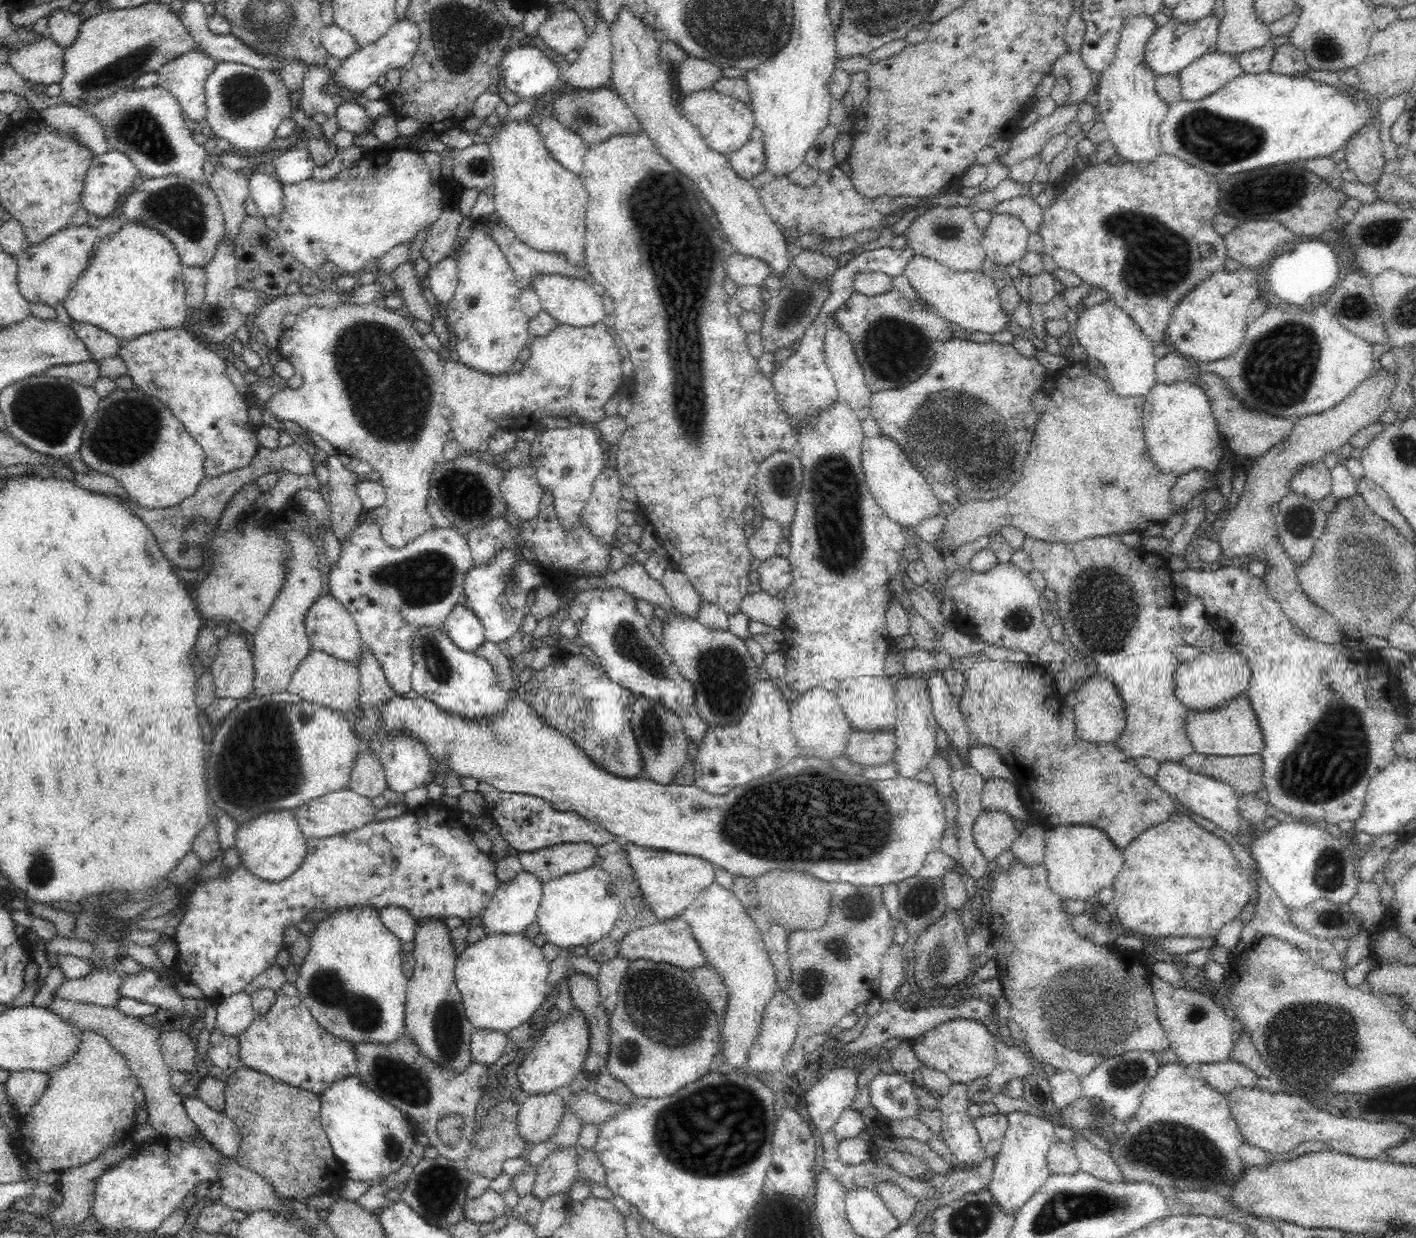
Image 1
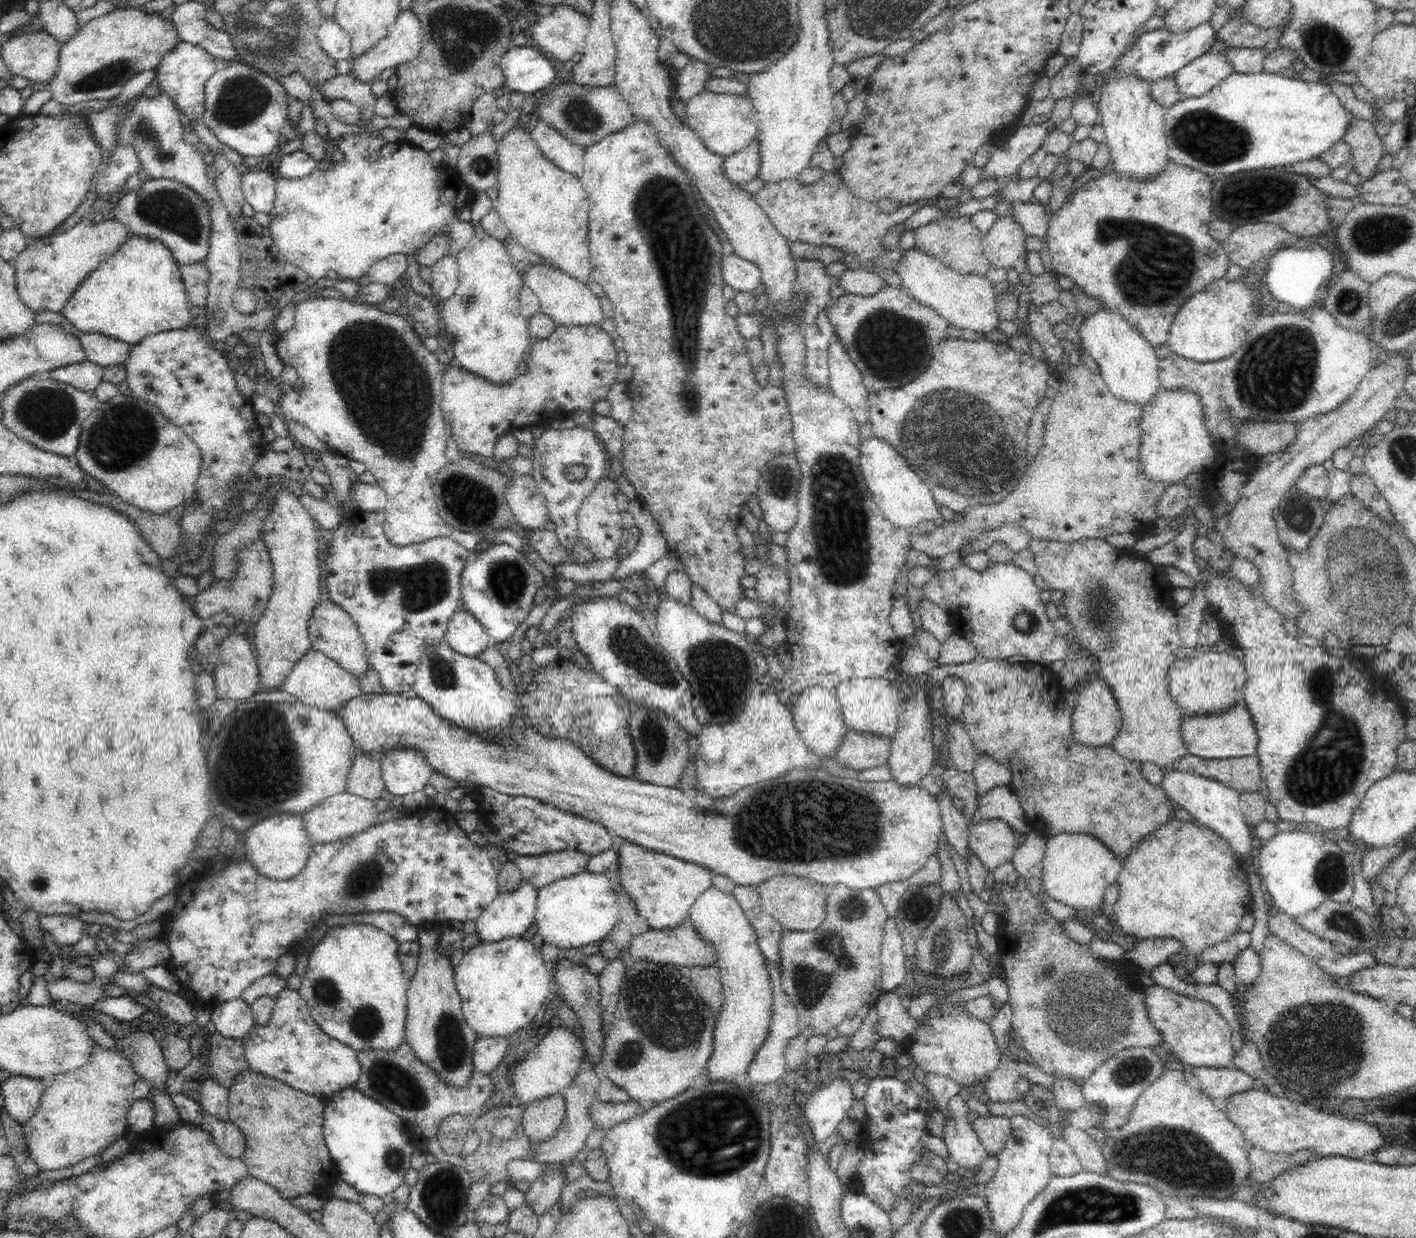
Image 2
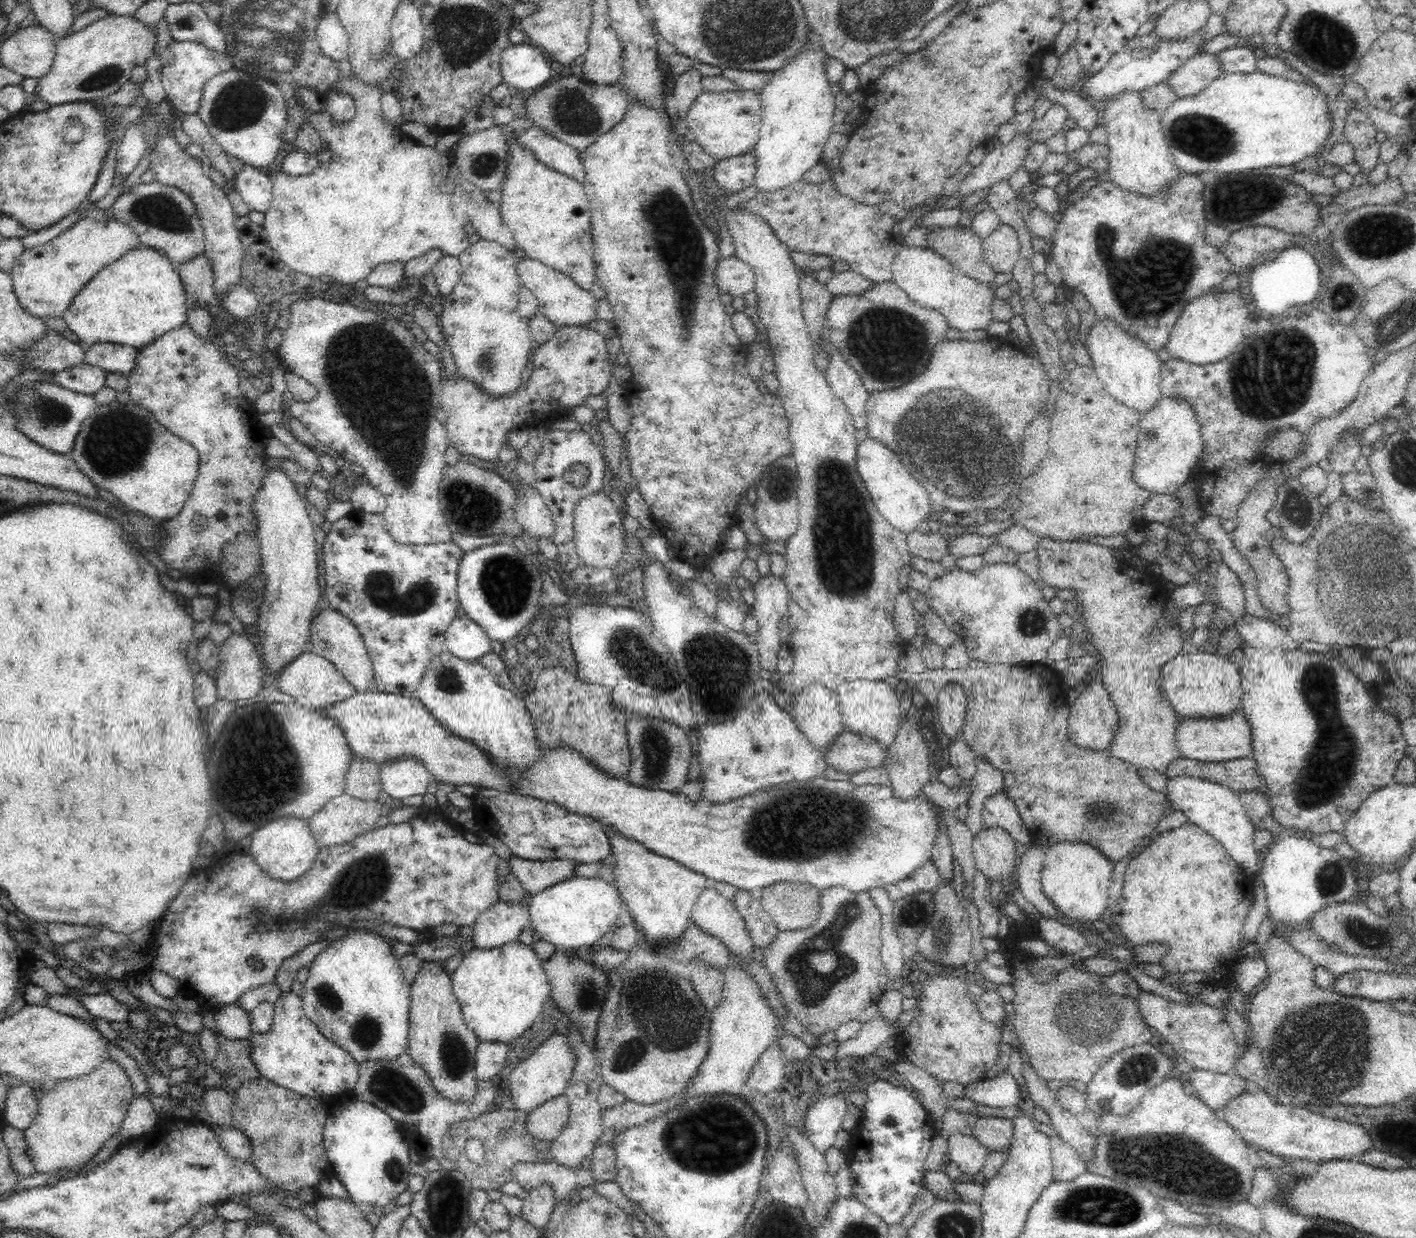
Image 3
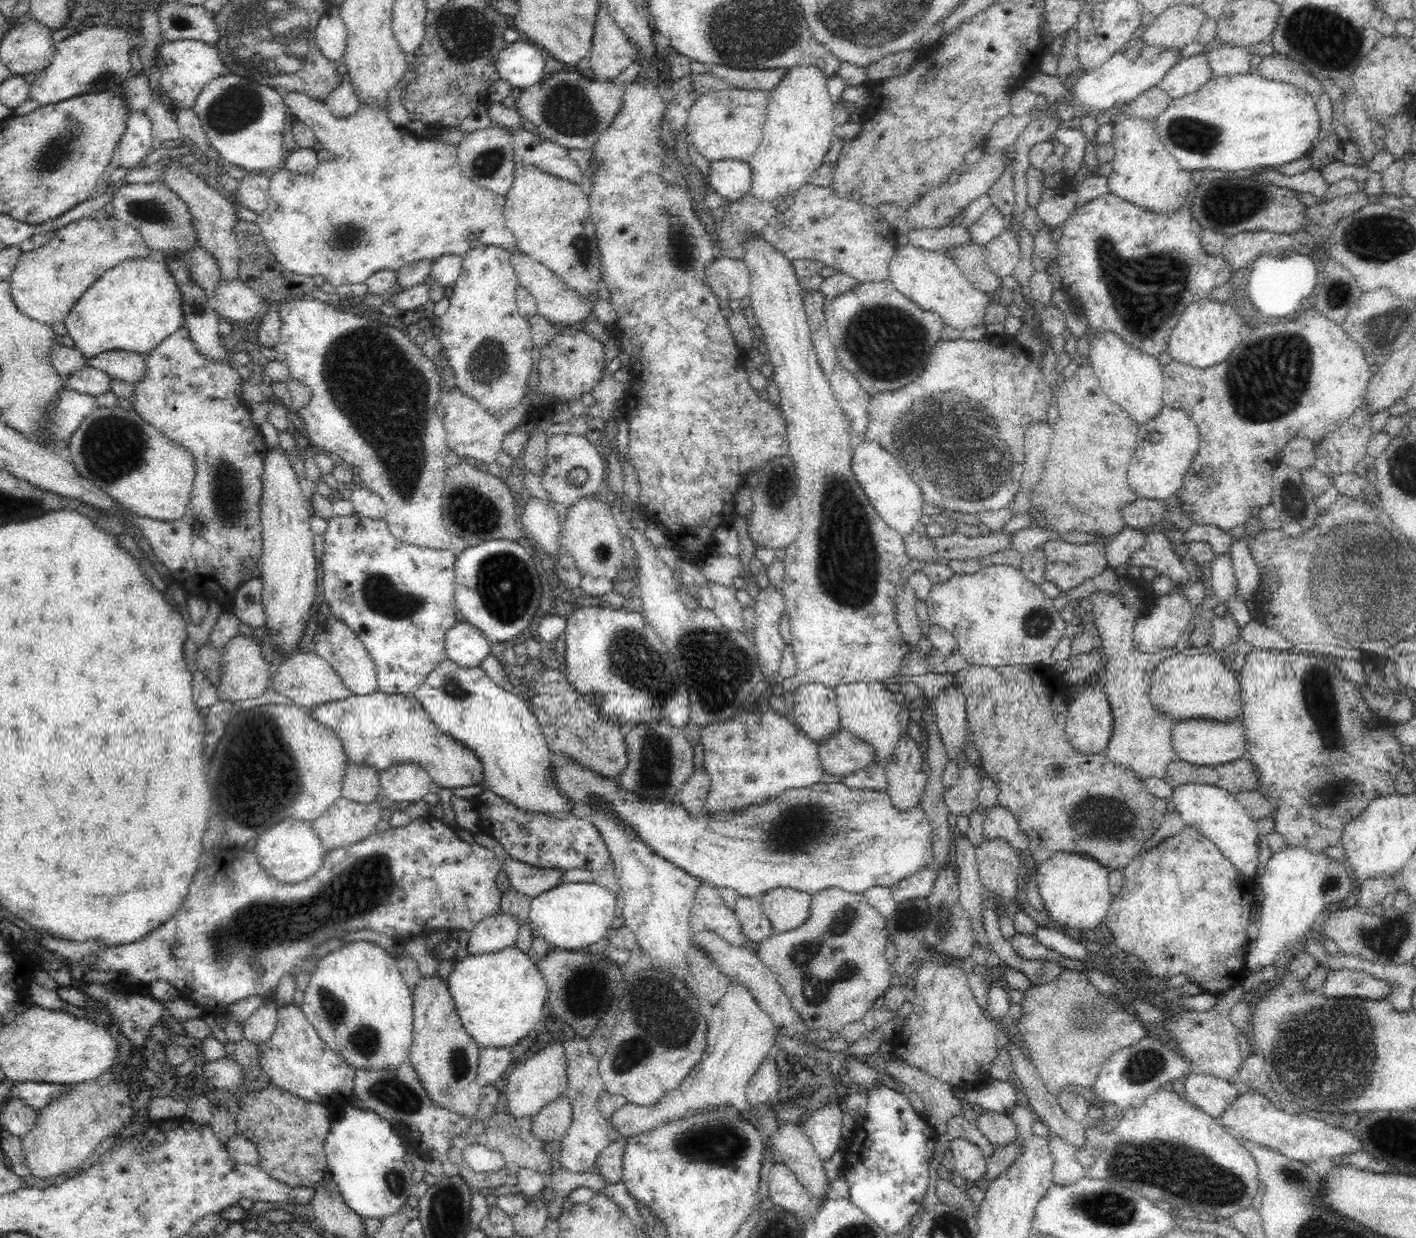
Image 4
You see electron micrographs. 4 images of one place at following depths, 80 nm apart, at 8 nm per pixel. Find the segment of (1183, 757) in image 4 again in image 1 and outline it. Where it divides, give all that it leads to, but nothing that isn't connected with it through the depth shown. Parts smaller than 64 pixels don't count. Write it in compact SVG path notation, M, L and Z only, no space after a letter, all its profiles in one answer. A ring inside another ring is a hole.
M1246 693L1234 697L1224 706L1212 710L1188 711L1184 728L1193 752L1203 756L1228 758L1256 755L1264 747L1256 715Z

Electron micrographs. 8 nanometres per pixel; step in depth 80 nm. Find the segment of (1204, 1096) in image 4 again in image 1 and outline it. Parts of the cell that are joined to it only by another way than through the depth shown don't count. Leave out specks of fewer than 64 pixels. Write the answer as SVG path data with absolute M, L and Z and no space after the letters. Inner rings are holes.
M1230 1060L1218 1064L1200 1065L1200 1080L1209 1088L1223 1096L1228 1096L1234 1088L1255 1088L1258 1075Z

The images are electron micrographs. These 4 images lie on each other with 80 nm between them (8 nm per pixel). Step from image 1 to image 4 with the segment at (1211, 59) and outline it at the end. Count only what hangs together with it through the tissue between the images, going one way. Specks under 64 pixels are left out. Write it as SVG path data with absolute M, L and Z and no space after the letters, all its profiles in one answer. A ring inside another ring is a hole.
M1194 55L1183 58L1156 82L1156 87L1170 95L1172 99L1182 98L1198 90L1206 80L1211 79L1210 65L1204 55Z

